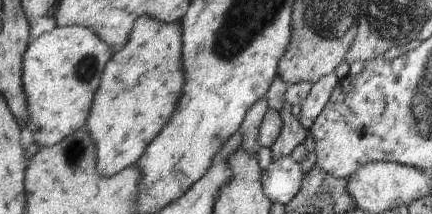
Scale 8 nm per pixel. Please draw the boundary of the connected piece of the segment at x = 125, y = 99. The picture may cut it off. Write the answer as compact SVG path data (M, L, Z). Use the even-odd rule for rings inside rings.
M149 17L135 21L129 41L105 65L99 89L95 91L85 128L97 151L97 172L106 177L135 165L145 147L178 107L184 93L185 75L181 60L182 26L159 23Z

